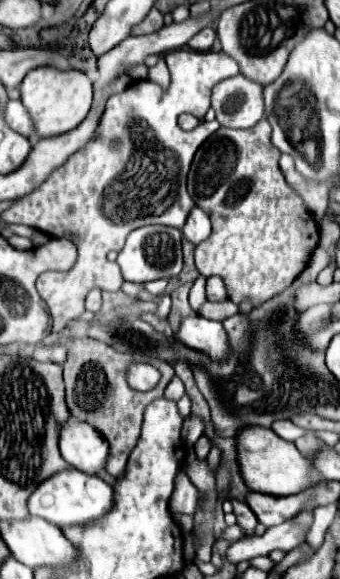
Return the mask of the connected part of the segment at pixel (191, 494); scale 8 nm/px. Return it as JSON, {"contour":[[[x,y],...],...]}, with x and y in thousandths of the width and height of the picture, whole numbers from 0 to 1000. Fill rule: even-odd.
{"contour":[[[535,805],[529,819],[518,822],[518,843],[500,860],[500,881],[571,891],[571,884],[588,877],[588,870],[594,870],[594,853],[559,832],[559,826],[547,822],[541,805]]]}

